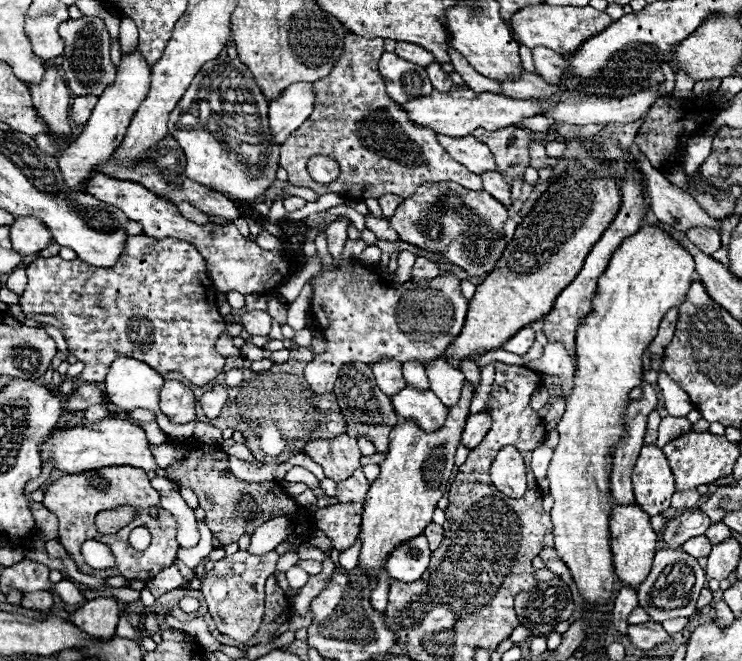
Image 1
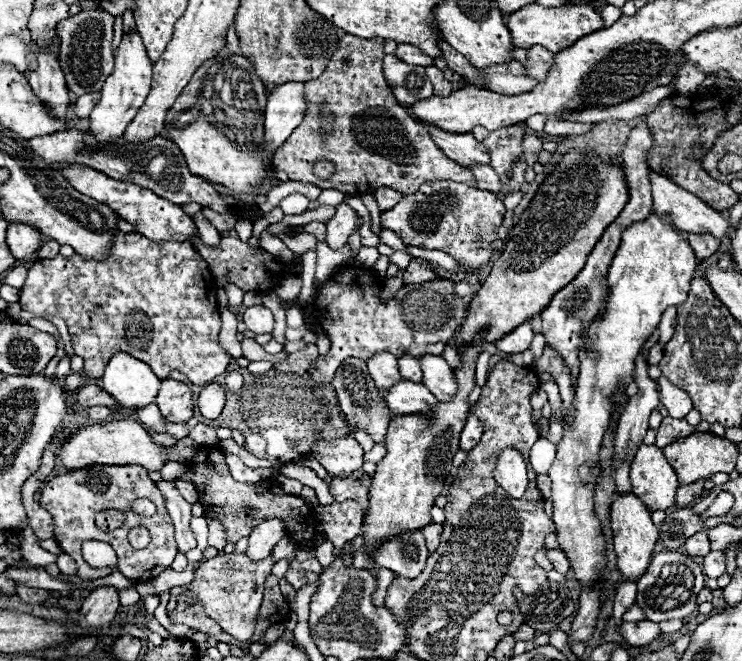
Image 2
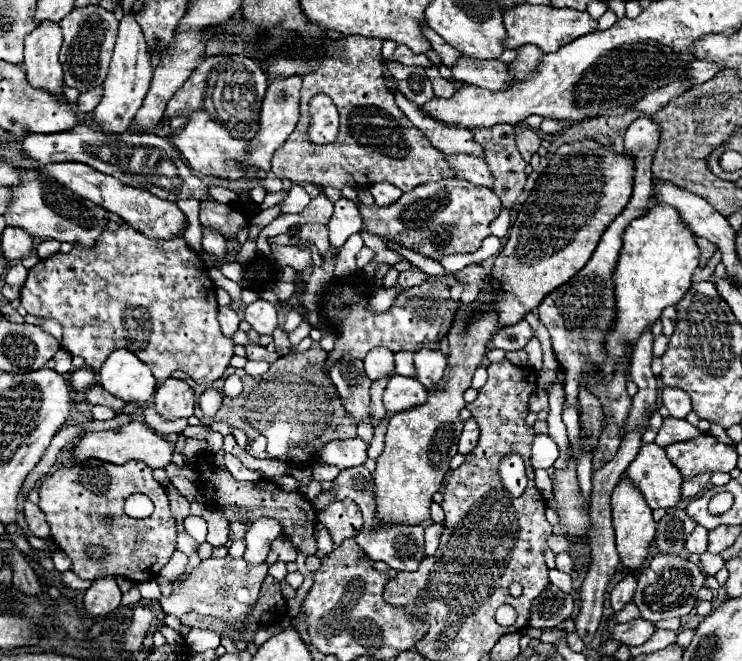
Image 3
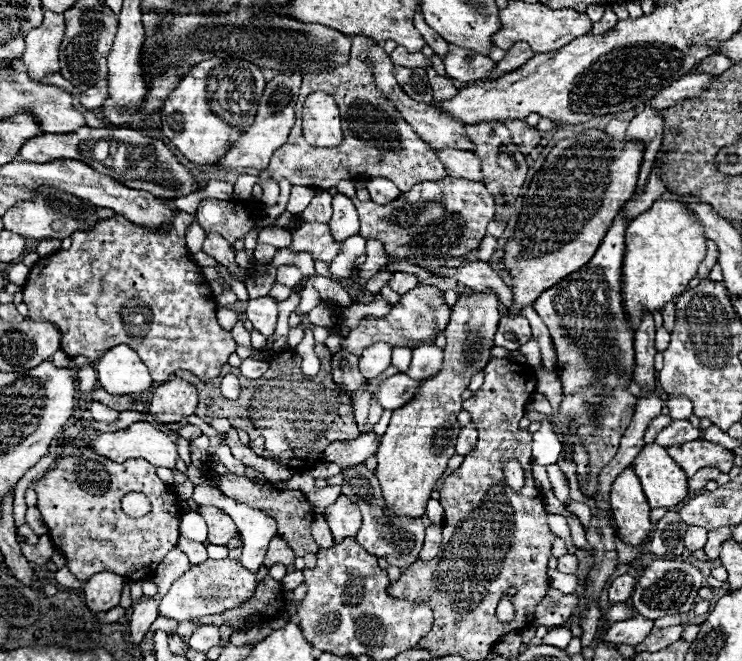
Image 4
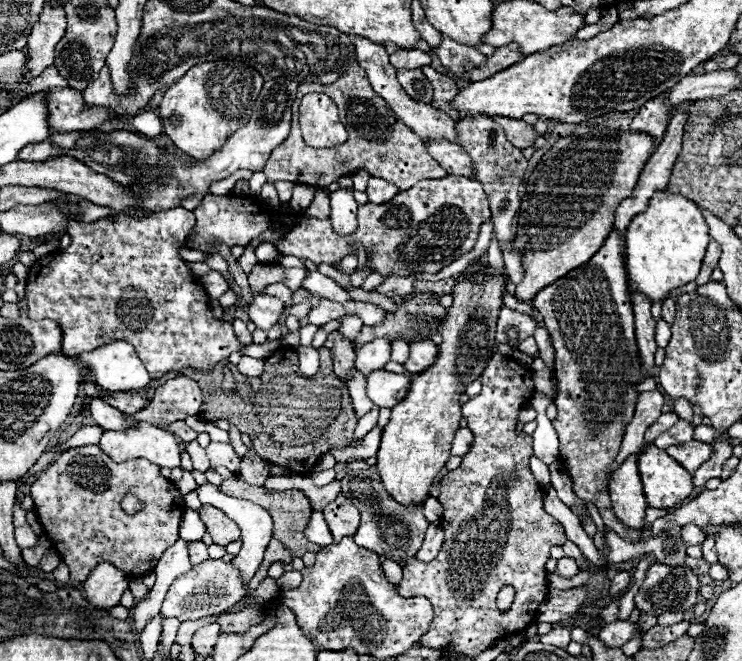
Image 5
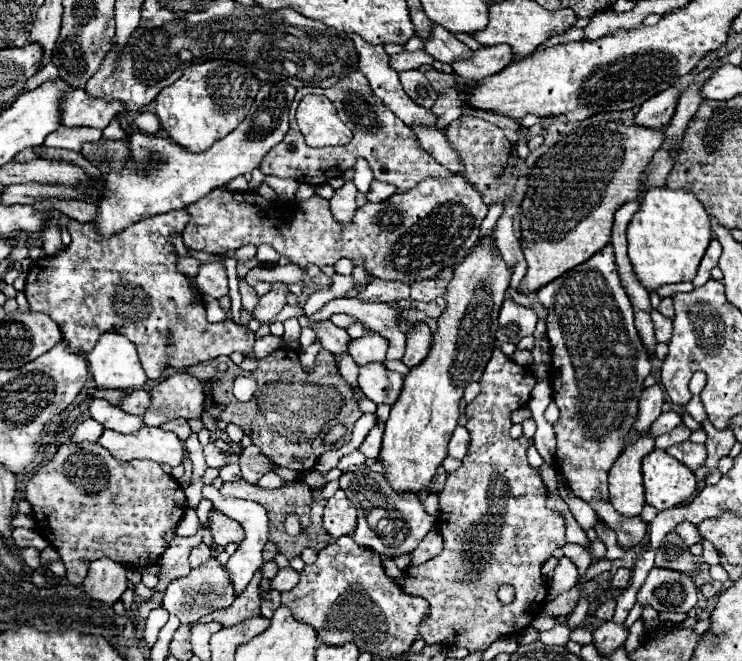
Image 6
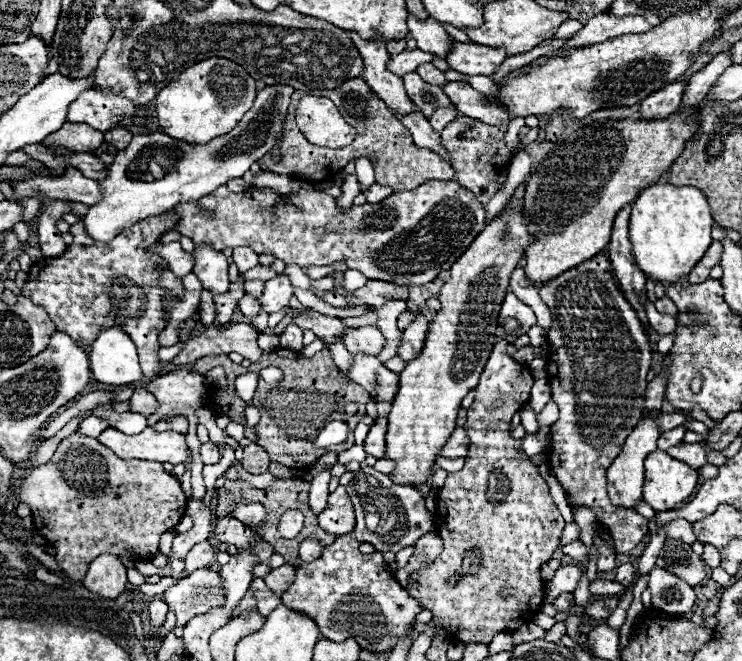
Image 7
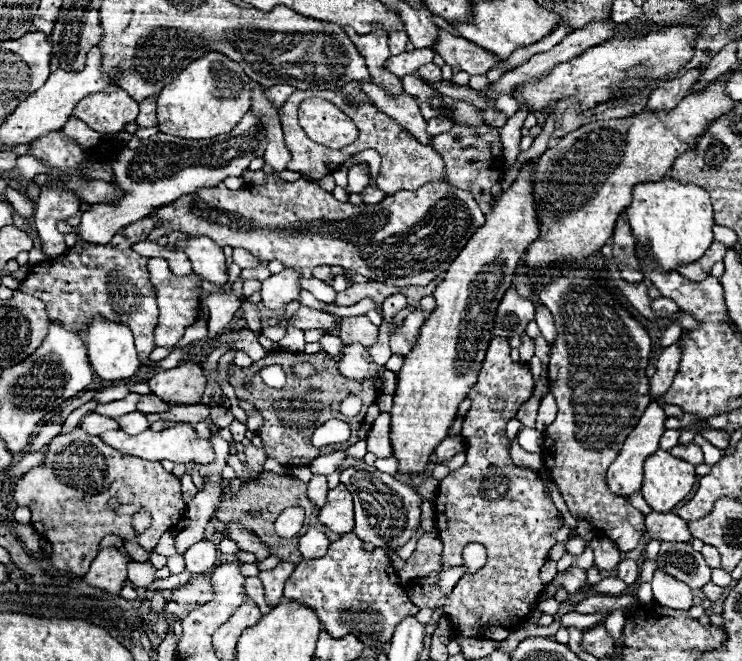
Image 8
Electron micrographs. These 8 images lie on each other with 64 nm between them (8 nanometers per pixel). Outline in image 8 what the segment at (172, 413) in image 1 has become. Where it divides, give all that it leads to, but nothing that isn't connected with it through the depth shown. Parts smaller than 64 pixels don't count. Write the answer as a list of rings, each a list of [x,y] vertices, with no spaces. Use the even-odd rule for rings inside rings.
[[[184,362],[172,370],[154,374],[148,380],[148,386],[168,406],[200,404],[204,388],[206,388],[206,376],[198,364]]]

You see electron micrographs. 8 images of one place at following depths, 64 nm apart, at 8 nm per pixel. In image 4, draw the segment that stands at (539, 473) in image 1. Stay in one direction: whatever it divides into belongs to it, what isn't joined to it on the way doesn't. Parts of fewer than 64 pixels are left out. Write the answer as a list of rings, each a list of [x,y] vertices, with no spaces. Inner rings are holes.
[[[548,418],[542,420],[542,428],[534,432],[534,444],[532,444],[532,462],[540,466],[550,466],[556,464],[558,456],[562,452],[562,444],[550,430]]]

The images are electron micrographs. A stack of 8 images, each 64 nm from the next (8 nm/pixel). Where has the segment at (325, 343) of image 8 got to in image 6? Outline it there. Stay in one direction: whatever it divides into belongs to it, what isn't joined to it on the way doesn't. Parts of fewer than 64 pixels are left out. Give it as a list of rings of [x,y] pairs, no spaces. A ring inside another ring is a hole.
[[[348,354],[340,360],[340,374],[346,378],[346,382],[352,388],[358,388],[358,366],[354,364],[354,360]]]

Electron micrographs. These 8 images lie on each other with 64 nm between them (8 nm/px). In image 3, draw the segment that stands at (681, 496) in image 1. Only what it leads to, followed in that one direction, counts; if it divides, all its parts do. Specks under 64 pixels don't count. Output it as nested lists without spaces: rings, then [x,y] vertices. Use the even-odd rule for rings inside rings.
[[[698,474],[698,476],[690,478],[690,480],[686,480],[686,482],[682,484],[682,488],[680,488],[682,500],[684,500],[684,498],[696,498],[696,496],[706,488],[708,482],[710,482],[710,474]]]

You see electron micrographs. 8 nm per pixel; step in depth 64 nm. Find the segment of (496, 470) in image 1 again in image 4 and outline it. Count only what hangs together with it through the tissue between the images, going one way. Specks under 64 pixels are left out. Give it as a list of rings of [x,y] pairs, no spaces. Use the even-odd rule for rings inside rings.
[[[510,460],[506,462],[504,466],[504,478],[506,478],[506,484],[512,488],[512,490],[520,490],[524,486],[524,470],[518,462]]]

